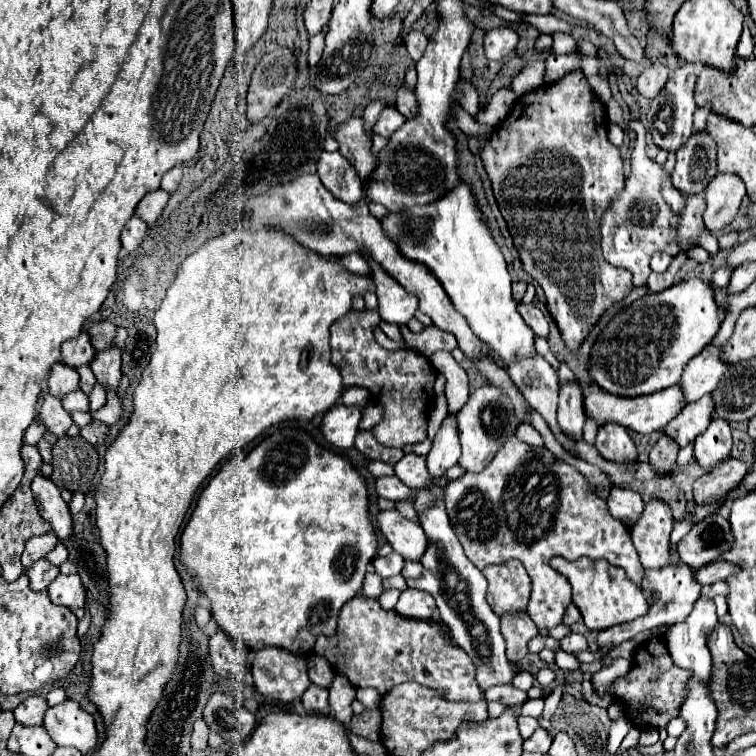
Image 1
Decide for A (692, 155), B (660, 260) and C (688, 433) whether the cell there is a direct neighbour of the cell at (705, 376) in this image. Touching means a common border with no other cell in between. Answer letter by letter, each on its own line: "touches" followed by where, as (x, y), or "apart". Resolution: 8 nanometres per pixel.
A: apart
B: apart
C: touches (698, 398)

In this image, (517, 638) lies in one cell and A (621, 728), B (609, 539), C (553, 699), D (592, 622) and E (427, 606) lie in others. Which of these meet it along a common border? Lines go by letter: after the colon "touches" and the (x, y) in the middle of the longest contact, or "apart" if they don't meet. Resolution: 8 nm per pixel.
A: apart
B: touches (532, 620)
C: apart
D: apart
E: apart

